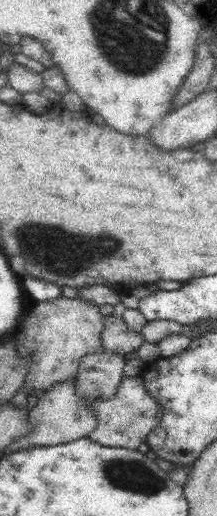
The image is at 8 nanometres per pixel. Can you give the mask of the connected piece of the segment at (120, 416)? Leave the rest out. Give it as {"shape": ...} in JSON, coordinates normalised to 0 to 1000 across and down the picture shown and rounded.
{"shape":[[[645,727],[567,731],[539,760],[512,771],[456,771],[424,777],[415,797],[447,814],[447,826],[406,841],[406,849],[465,864],[668,870],[673,845],[728,826],[747,812],[747,791],[682,766]]]}

